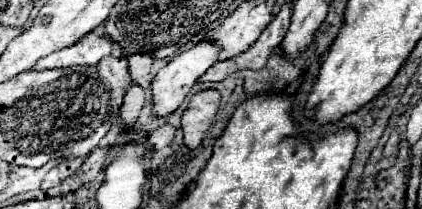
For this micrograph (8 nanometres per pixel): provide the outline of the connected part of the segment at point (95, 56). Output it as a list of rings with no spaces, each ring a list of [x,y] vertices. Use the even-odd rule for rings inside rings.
[[[95,32],[83,36],[79,44],[73,44],[71,48],[53,52],[51,56],[45,56],[39,60],[35,70],[51,70],[51,68],[67,68],[67,66],[95,66],[103,56],[111,54],[113,46],[111,40],[105,36],[97,36]]]

